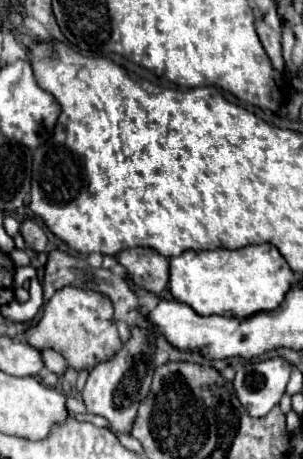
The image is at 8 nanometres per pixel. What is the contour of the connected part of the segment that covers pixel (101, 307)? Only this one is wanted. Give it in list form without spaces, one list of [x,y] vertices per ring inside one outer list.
[[[64,286],[56,290],[56,294],[44,306],[42,318],[32,324],[26,332],[26,342],[36,350],[56,350],[74,370],[92,368],[94,364],[110,358],[110,354],[118,352],[120,336],[114,320],[114,306],[108,296],[96,290],[82,290],[76,286]]]

